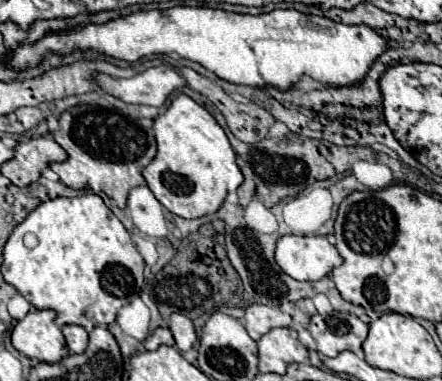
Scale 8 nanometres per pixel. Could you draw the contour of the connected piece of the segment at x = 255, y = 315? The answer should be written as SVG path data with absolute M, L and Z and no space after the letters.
M253 303L245 309L243 325L245 325L247 333L251 335L251 339L259 341L273 327L291 327L291 317L281 313L277 307Z

